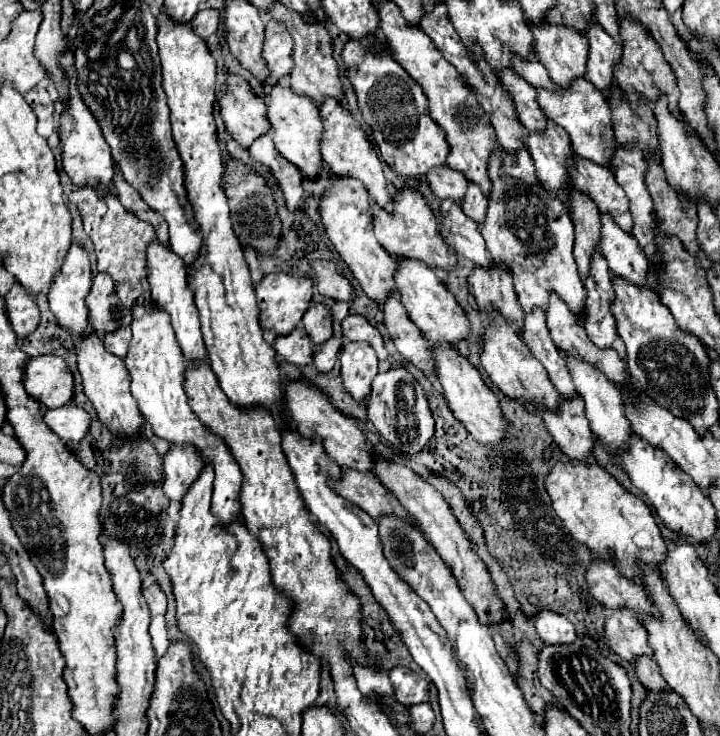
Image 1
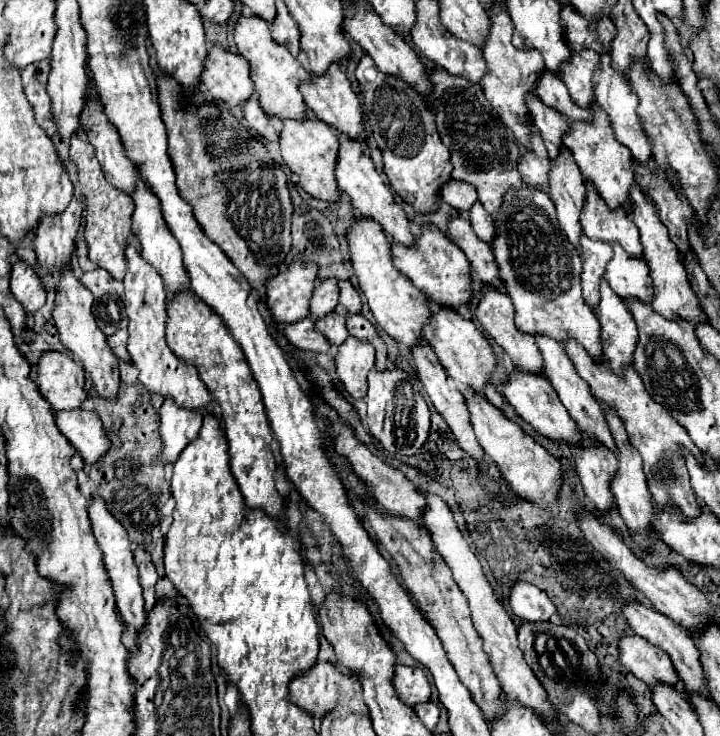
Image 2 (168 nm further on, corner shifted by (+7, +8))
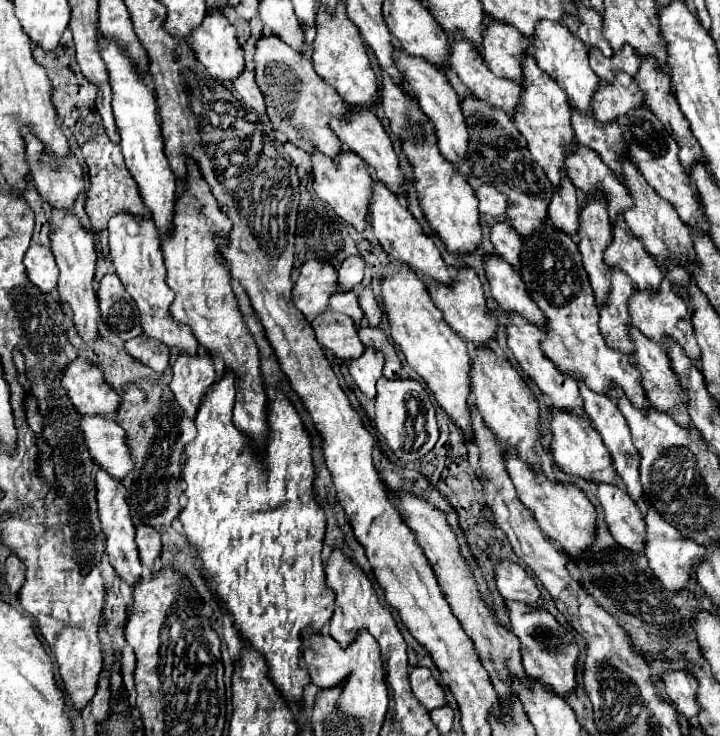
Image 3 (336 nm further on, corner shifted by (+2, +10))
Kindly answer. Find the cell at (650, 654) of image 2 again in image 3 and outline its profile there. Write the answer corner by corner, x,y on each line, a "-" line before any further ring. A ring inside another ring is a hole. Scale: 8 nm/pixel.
667,671
661,679
663,679
665,693
673,701
677,711
687,719
697,717
701,705
697,703
697,681
695,681
695,677
685,673
685,671
677,671
677,673

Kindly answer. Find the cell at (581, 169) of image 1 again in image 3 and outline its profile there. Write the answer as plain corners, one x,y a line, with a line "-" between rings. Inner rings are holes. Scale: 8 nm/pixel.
619,219
613,229
613,241
605,251
605,263
609,269
623,269
641,291
661,289
663,271
655,265
655,259
643,249
643,243
631,233
623,219

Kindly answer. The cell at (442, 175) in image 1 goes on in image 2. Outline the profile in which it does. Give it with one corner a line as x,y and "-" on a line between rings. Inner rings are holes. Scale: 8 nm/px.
450,179
448,183
442,185
440,197
442,197
442,201
446,201
448,205
452,205
458,211
468,211
470,203
474,203
478,199
478,195
470,183
462,183
462,181
454,181
454,179

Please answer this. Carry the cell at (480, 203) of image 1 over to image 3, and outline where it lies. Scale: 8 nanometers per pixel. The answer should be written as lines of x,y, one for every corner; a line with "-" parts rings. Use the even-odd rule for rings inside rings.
497,223
491,227
491,241
499,257
503,257
515,269
523,269
523,259
521,259
523,237
515,229
511,229
505,223

